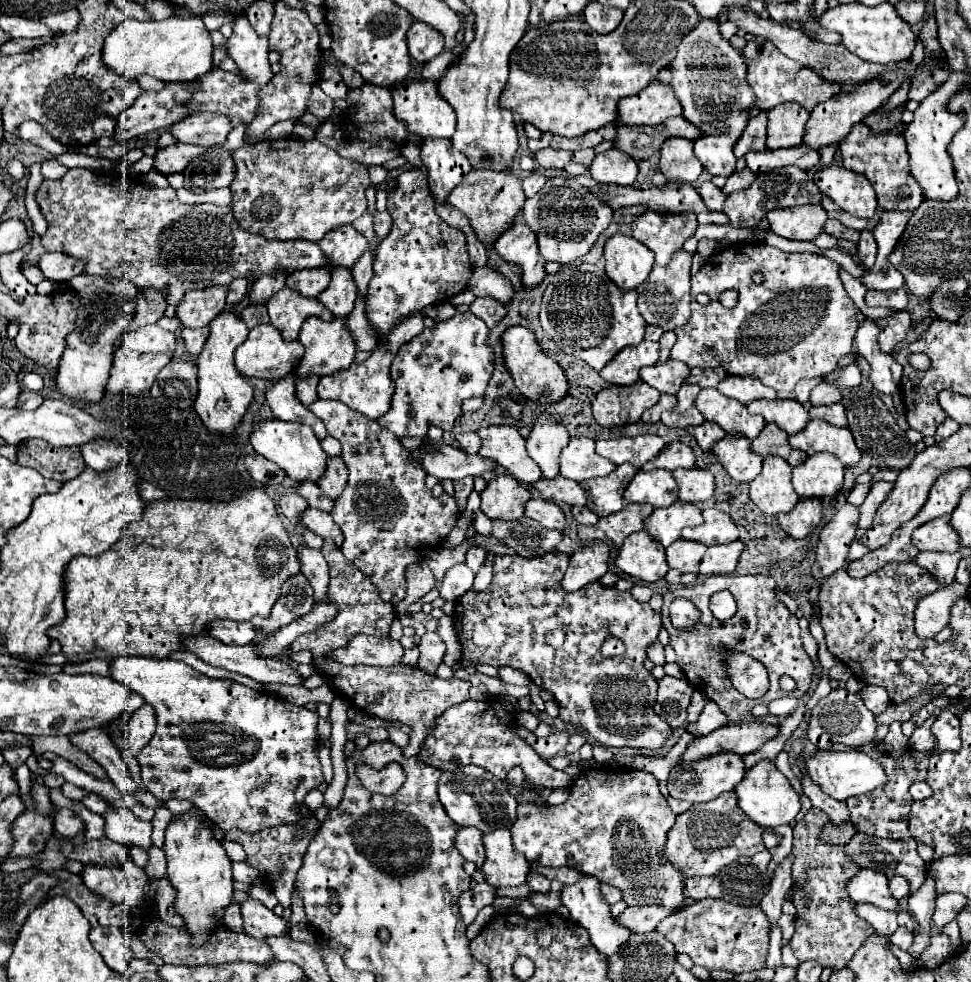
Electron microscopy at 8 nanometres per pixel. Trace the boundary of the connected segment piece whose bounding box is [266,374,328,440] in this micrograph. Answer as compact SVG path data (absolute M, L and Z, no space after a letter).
M290 374L282 380L272 382L272 386L266 390L266 402L278 420L306 424L314 430L318 440L324 440L328 432L322 420L318 420L318 416L314 416L308 408L298 404L298 398L294 396L294 392L296 392L296 384L294 384L294 376Z

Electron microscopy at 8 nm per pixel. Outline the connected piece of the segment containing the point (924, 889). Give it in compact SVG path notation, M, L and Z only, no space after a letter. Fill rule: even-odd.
M930 876L924 880L920 890L908 898L908 910L914 914L918 922L918 934L914 938L914 944L908 948L908 952L914 958L918 958L926 948L926 944L930 942L930 930L932 930L930 916L934 912L934 900L936 900L936 892L934 892L934 880L930 880Z

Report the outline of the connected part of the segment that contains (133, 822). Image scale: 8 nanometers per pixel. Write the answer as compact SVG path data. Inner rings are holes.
M114 808L110 810L110 816L104 818L104 834L106 838L120 842L120 844L134 844L138 848L148 848L152 846L152 824L138 820L134 812L126 808Z

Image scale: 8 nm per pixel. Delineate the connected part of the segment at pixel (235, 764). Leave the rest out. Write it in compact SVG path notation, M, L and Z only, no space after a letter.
M116 656L110 660L110 678L130 686L130 690L138 692L148 704L154 706L154 710L158 712L158 726L156 732L150 740L150 744L146 748L142 748L136 754L136 760L140 764L140 776L142 782L146 784L148 792L152 792L158 800L170 800L170 798L182 798L182 800L190 800L194 806L198 806L200 810L206 812L206 816L220 826L222 830L230 830L230 828L240 828L244 832L260 832L262 828L270 828L270 826L278 826L278 824L290 824L290 822L298 822L298 804L304 800L304 796L312 790L318 788L324 782L322 776L322 766L318 760L318 712L308 710L304 706L294 706L288 704L284 700L278 700L262 690L252 690L248 686L238 684L236 680L216 680L216 678L208 678L204 674L200 674L198 670L194 670L192 666L178 662L178 660L170 660L170 658L144 658L144 656Z

